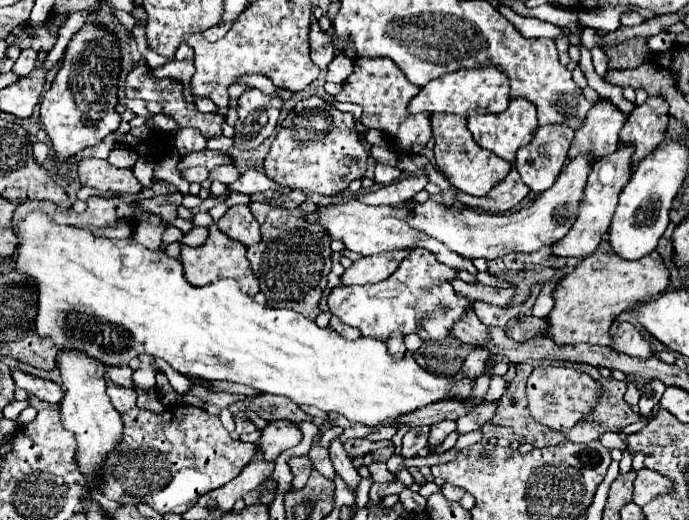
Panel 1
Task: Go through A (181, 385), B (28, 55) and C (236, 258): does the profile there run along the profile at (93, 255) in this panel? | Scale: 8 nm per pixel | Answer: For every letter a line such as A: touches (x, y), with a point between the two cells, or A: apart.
A: touches (172, 367)
B: apart
C: touches (213, 281)

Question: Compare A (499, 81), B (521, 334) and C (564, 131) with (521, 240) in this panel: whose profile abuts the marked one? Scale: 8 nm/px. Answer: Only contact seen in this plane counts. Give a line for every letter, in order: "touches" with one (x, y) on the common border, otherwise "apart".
A: apart
B: apart
C: touches (554, 180)

